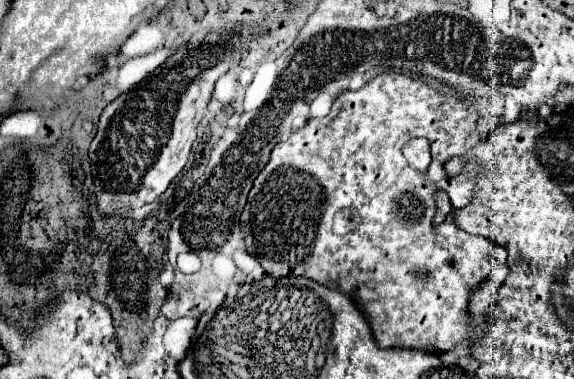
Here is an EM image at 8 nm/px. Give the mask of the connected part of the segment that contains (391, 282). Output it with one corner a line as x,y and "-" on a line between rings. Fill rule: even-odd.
385,71
375,75
373,79
367,81
367,85
363,85
357,91
343,91
335,101
333,101
333,111
323,117
323,119
309,119
307,125
295,133
291,133
289,139
279,141
269,157
269,163
265,165
265,169
257,175
253,189
249,193
247,205
241,213
241,231
245,235
245,243
247,243
247,251
249,255
253,255
261,267
265,269
265,273
273,275
273,277
283,277
283,275
293,275
293,277
309,277
317,283
323,283
331,289
341,289
347,291
353,301
357,303
357,307
367,315
369,319
369,327
373,331
373,337
377,341
379,347
409,347
409,349
421,349
425,353
445,353
455,349
459,343
463,341
473,341
475,335
475,327
471,323
471,315
469,315
469,297
471,293
499,267
495,257
493,257
493,243
485,237
475,237
469,235
465,231
459,231
459,227
453,223
455,211
463,209
465,205
469,205
475,197
475,185
477,185
477,165
473,161
473,147
475,147
475,137
471,135
475,131
475,123
477,123
477,109
469,99
463,99
459,95
455,95
453,91
445,93
443,89
439,89
437,85
425,81
425,79
417,79
407,75
405,71
-
413,137
425,137
431,143
431,155
433,155
433,163
429,165
427,171
415,171
407,159
403,157
401,149
403,145
413,139
-
453,155
465,155
469,157
469,169
465,175
459,177
449,177
443,171
445,161
449,161
-
435,191
445,191
449,195
451,201
451,213
447,215
447,219
433,229
431,221
437,213
437,203
435,203

